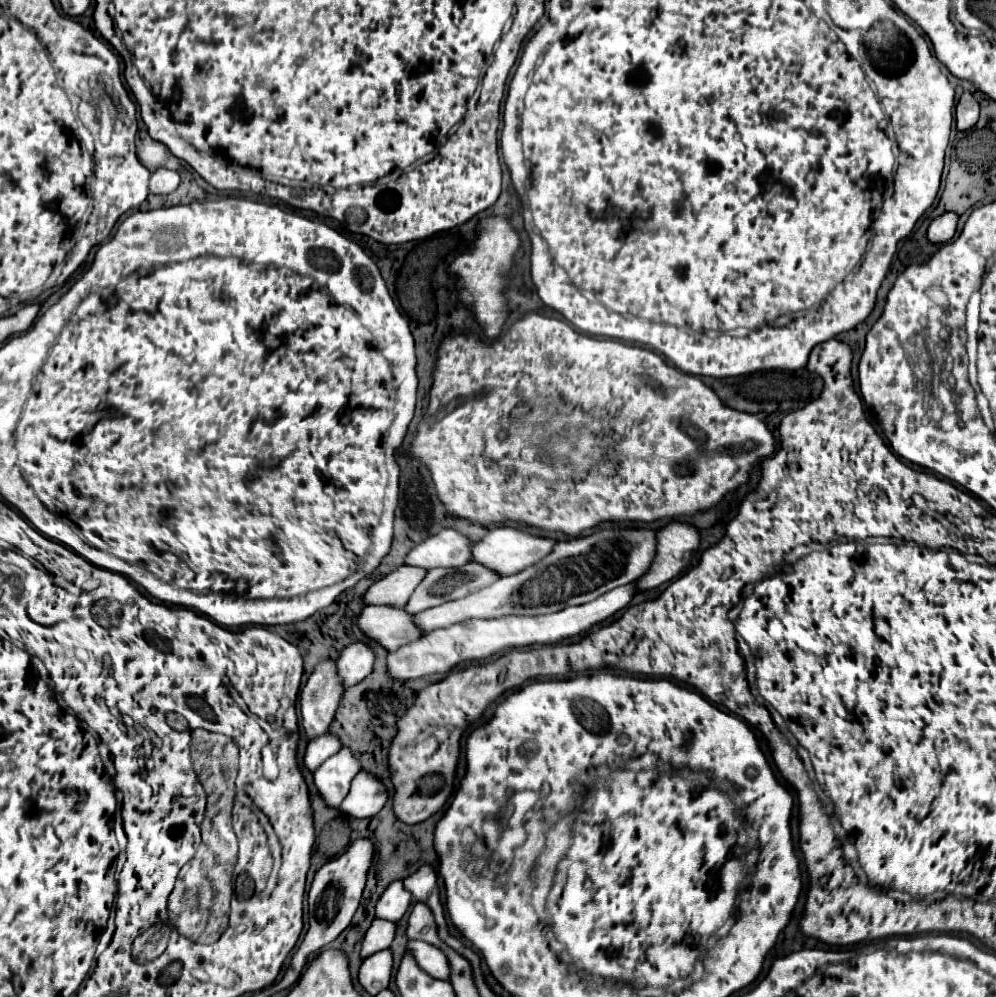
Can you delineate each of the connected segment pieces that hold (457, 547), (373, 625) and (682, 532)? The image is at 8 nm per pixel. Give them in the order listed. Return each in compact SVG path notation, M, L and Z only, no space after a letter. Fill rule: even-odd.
M442 528L410 550L404 564L432 568L458 568L472 560L472 540L454 528Z
M392 604L384 606L366 606L358 618L360 628L366 636L380 642L384 648L398 650L400 646L418 640L422 634L412 624L414 614L404 612L404 608L392 608Z
M670 522L662 530L658 530L658 548L652 568L636 582L640 582L640 590L656 588L682 572L690 564L692 552L696 552L696 544L700 544L700 532L696 526L688 522Z

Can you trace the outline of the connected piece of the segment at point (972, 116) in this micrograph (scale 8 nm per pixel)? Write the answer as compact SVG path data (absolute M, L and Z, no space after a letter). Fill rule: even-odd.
M964 92L956 104L956 124L958 130L970 130L978 122L980 114L980 104L972 96L972 92Z

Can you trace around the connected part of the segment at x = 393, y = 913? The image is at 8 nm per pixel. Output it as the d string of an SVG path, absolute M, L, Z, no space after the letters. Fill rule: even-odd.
M396 880L380 896L376 904L376 918L398 922L406 914L410 902L412 902L412 894L404 888L402 880Z

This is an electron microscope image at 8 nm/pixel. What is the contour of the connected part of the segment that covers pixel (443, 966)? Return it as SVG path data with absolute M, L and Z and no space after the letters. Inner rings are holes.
M422 940L408 942L408 950L414 952L416 962L424 972L428 972L432 978L448 980L448 958L440 948L432 948L432 944L424 944Z

